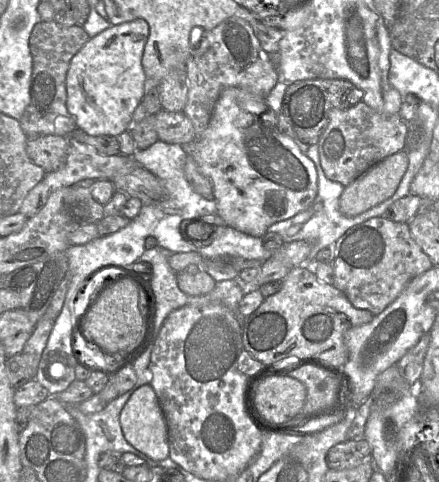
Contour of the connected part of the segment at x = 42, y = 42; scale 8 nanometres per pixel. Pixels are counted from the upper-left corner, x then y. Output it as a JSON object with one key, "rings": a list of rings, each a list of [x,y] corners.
{"rings":[[[54,20],[51,21],[40,21],[38,22],[31,33],[30,40],[29,40],[29,45],[30,45],[30,51],[33,57],[33,72],[32,72],[32,82],[31,82],[31,100],[29,105],[27,106],[24,114],[20,118],[19,122],[21,125],[22,130],[28,137],[36,137],[40,135],[58,135],[58,136],[65,136],[65,137],[72,137],[72,133],[76,129],[80,129],[83,131],[83,129],[79,128],[73,115],[71,115],[67,109],[67,85],[66,85],[66,78],[67,78],[67,73],[71,64],[71,61],[73,57],[76,55],[76,53],[82,49],[82,47],[89,41],[90,36],[86,32],[83,26],[65,26],[62,24],[57,23]]]}

